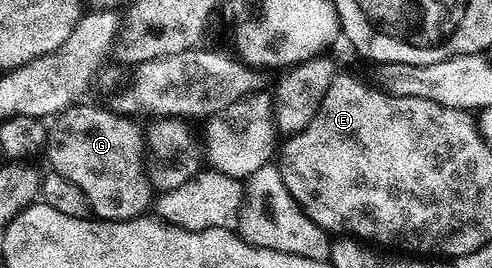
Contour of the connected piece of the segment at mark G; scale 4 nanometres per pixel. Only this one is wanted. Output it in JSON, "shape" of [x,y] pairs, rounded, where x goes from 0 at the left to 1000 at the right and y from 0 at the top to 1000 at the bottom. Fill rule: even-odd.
{"shape":[[[154,392],[138,396],[134,414],[120,418],[110,433],[108,455],[102,463],[96,493],[96,526],[91,537],[91,578],[96,563],[96,593],[102,634],[116,642],[124,660],[134,660],[138,675],[148,675],[148,690],[157,690],[157,705],[165,705],[165,720],[173,720],[173,739],[179,743],[185,769],[185,795],[191,813],[207,825],[211,817],[280,817],[293,799],[291,787],[309,769],[311,716],[305,687],[299,679],[295,657],[295,504],[268,440],[248,433],[240,422],[232,422],[228,410],[205,414],[197,399],[152,399]]]}

